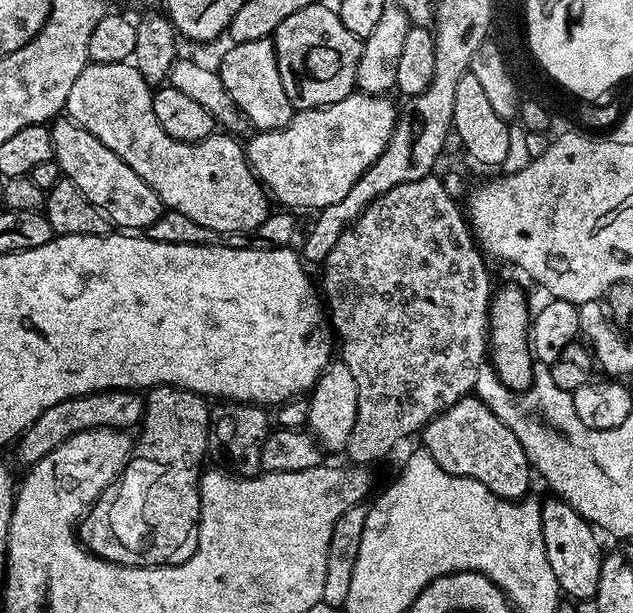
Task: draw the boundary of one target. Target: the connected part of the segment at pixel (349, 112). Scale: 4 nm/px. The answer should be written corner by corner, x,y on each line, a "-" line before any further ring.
353,91
349,97
333,105
293,112
286,127
257,132
256,138
250,143
247,142
248,165
269,194
284,204
281,206
292,211
319,211
330,207
330,203
338,203
338,199
344,198
350,192
350,187
354,187
354,183
358,183
360,176
378,159
378,155
382,155
398,116
398,105
390,98
392,97
388,95
372,96
361,91

